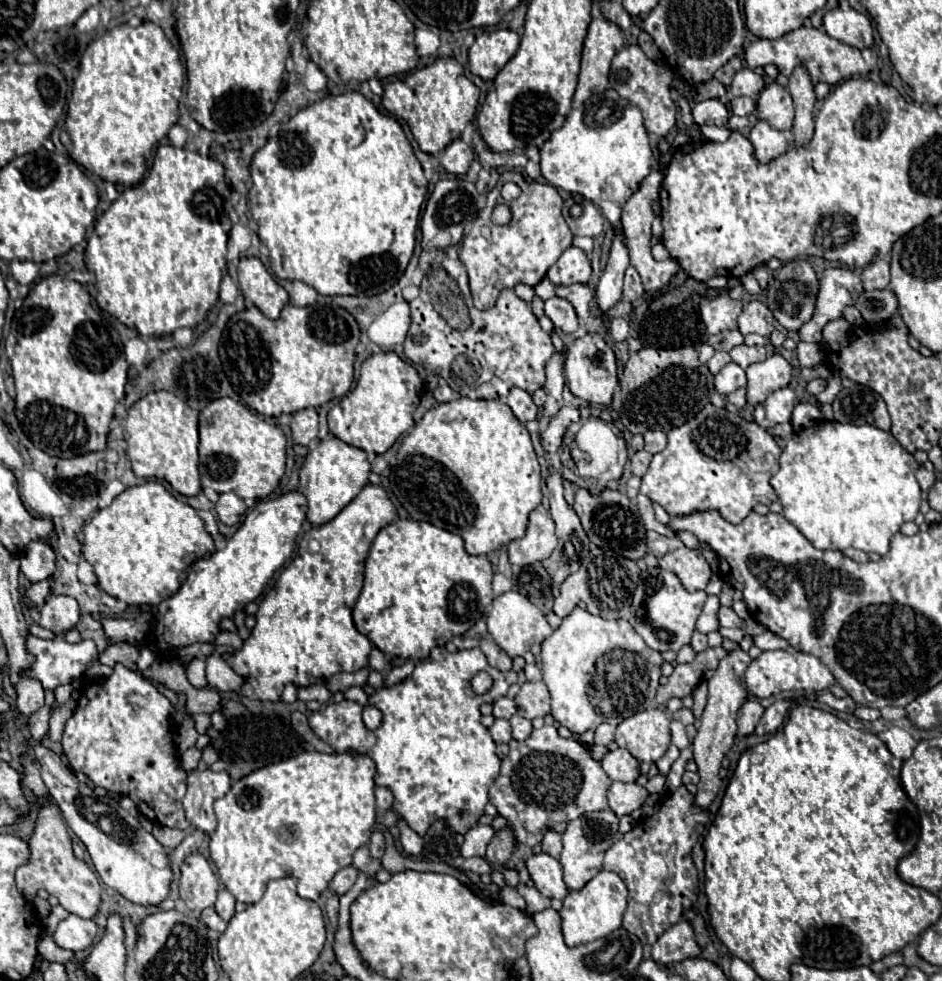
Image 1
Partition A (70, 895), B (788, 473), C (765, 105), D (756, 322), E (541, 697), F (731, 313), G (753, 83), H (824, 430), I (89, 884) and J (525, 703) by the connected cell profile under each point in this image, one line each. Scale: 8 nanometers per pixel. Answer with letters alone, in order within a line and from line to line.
A I
B H
C
D
E J
F
G

